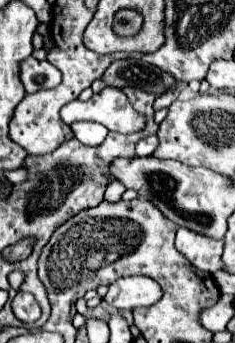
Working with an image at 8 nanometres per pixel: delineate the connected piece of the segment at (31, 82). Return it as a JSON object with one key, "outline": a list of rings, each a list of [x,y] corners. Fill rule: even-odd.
{"outline":[[[28,57],[20,63],[20,81],[26,93],[36,93],[40,89],[52,89],[60,85],[60,71],[56,71],[56,67],[52,67],[48,61]]]}

